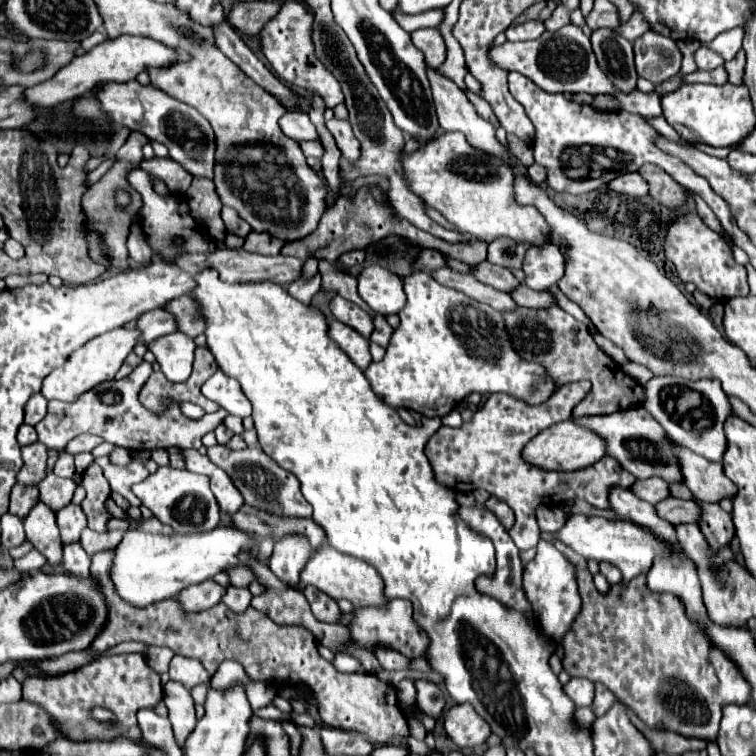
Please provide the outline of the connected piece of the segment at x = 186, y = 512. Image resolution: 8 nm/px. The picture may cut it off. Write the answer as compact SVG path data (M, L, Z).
M160 467L146 481L132 485L132 493L142 501L142 505L152 511L154 517L166 525L174 527L174 521L188 521L192 525L198 525L198 529L214 529L220 523L220 507L214 493L210 491L208 477L204 475L174 467Z

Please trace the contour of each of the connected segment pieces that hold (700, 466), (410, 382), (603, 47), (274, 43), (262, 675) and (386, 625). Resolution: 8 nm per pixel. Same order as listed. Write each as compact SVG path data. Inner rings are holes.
M676 445L674 447L682 475L686 481L686 487L694 493L694 497L702 503L720 503L722 499L734 499L736 497L736 485L730 483L730 479L722 471L722 463L708 461L690 449Z
M428 273L404 277L404 293L408 301L398 313L400 327L394 331L384 359L380 363L370 363L370 367L364 371L374 393L378 393L386 405L406 407L424 417L444 417L470 393L508 393L526 401L528 405L540 405L556 391L556 383L548 377L542 365L518 357L510 335L506 333L506 323L502 323L502 313L470 299L456 289L440 285Z
M598 29L592 33L590 39L598 65L606 73L606 77L610 77L614 89L632 93L638 81L632 45L626 39L618 37L612 29Z
M286 1L280 9L280 13L266 23L266 27L262 29L262 49L266 59L270 61L270 65L274 67L276 75L290 87L296 89L310 89L310 91L318 91L324 101L326 107L336 107L344 101L342 89L338 85L338 81L334 81L334 75L326 71L326 67L316 59L314 55L314 45L310 39L310 27L312 27L312 13L302 5L302 1Z
M114 549L106 553L96 553L92 557L90 573L100 581L110 615L104 631L96 637L90 649L96 649L100 653L122 641L164 645L170 647L176 655L198 659L210 671L210 675L216 673L218 665L224 659L232 659L244 667L250 681L276 683L288 687L308 687L314 693L320 719L330 727L358 731L378 745L394 743L410 735L410 727L406 715L398 707L394 687L382 683L374 675L346 675L336 671L330 665L330 661L320 657L314 643L314 635L308 629L300 625L276 625L274 621L270 621L270 617L252 607L244 613L232 613L224 603L196 615L182 613L182 607L176 599L166 599L144 609L138 609L122 601L118 593L114 593L114 583L110 581L112 559Z
M394 599L382 607L356 609L354 619L350 623L350 633L352 633L352 639L366 649L370 649L376 643L384 643L384 645L390 645L392 649L398 649L408 659L422 657L426 651L426 643L428 643L424 631L418 629L418 625L412 621L410 601L402 601L402 599Z

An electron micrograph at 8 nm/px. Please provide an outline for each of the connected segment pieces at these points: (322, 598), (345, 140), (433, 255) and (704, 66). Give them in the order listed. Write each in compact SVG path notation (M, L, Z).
M304 587L304 595L310 601L310 605L314 607L312 613L314 613L314 617L318 621L326 621L326 623L338 623L340 621L342 613L340 613L340 609L338 609L334 599L326 597L324 593L320 593L314 587Z
M332 119L332 121L326 123L326 129L332 133L332 137L334 137L338 149L342 151L342 155L348 161L356 161L358 159L358 153L360 153L360 143L358 143L358 139L352 133L350 123L348 121Z
M422 249L414 261L414 265L418 267L418 271L434 271L438 267L444 265L444 257L432 249Z
M700 47L700 49L694 53L694 61L696 61L696 67L698 67L700 71L708 71L708 69L714 69L714 67L724 65L724 59L722 59L718 53L710 51L708 47Z

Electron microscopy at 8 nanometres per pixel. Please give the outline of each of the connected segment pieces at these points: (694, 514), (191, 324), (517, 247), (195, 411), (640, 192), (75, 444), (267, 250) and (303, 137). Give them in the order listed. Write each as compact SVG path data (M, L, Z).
M668 497L656 505L656 511L662 519L670 521L672 525L680 523L698 523L702 517L702 509L696 501L682 501L676 497Z
M190 295L178 297L178 299L170 301L166 305L166 309L176 317L178 329L182 333L188 333L188 337L196 337L196 335L204 333L206 321L204 321L204 317L200 313L200 305L196 303L194 297L190 297Z
M498 239L488 245L488 261L492 261L494 265L502 265L502 267L520 269L524 253L526 253L526 247L510 239L502 239L502 241Z
M191 402L181 403L180 409L184 416L191 419L199 419L205 414L204 410L200 406Z
M624 173L622 177L616 177L614 181L610 181L608 189L630 197L644 197L648 193L648 185L646 181L642 181L640 173Z
M78 435L78 437L74 437L70 443L68 443L68 447L66 447L66 451L68 453L72 453L72 455L76 455L76 453L84 453L84 451L92 451L96 445L100 445L102 443L102 437L96 437L96 435Z
M250 231L248 237L244 239L242 249L250 251L250 253L258 253L258 255L278 255L282 245L284 245L282 239L276 239L276 237L268 235L268 233Z
M288 111L286 117L280 119L280 127L282 127L284 135L294 141L320 141L320 135L314 129L308 115Z

